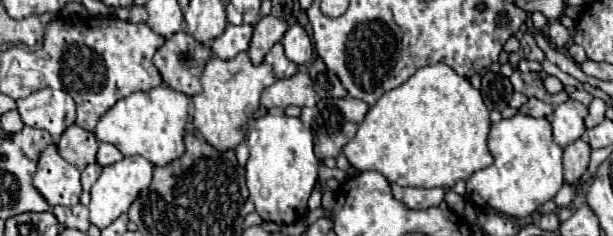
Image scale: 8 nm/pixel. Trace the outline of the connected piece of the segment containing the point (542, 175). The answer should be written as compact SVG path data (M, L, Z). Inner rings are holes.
M516 114L514 118L492 124L488 148L494 156L492 166L474 172L466 180L466 196L478 208L484 208L486 202L486 206L500 214L520 218L536 212L562 188L562 148L552 140L552 126L546 118Z

